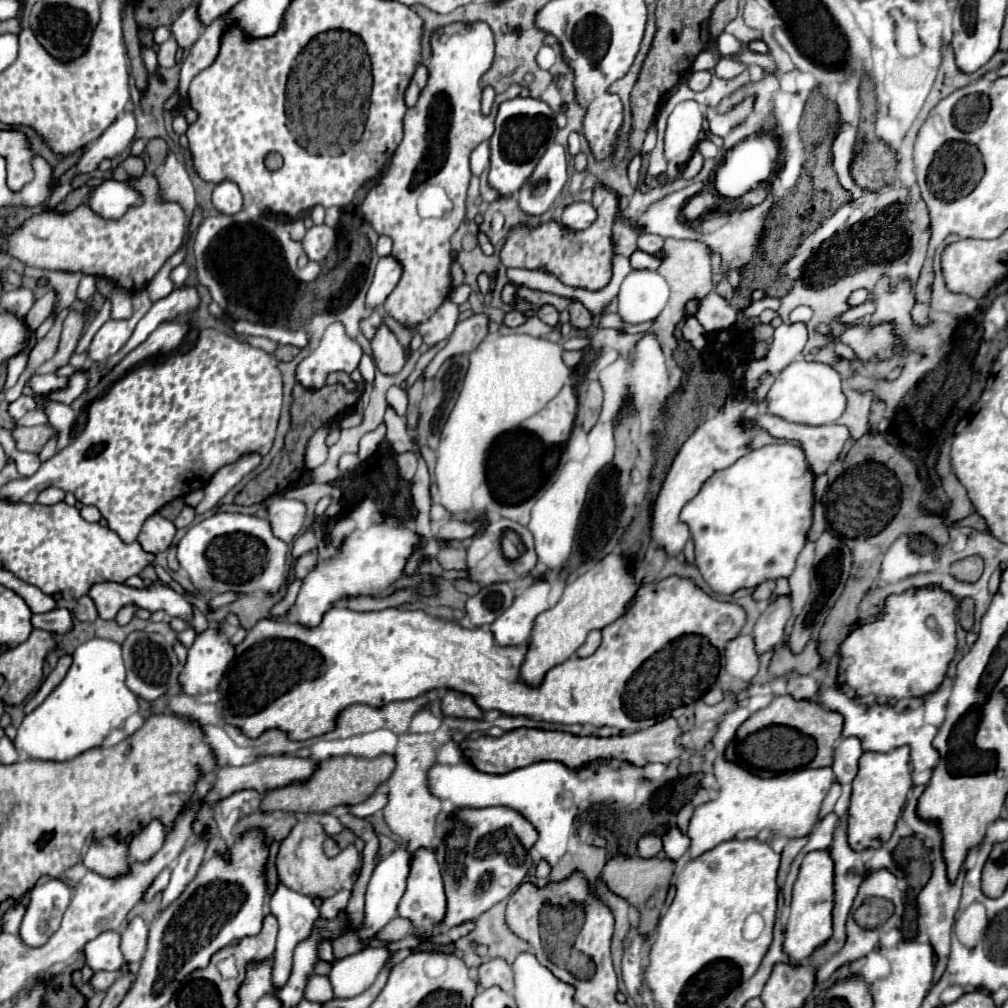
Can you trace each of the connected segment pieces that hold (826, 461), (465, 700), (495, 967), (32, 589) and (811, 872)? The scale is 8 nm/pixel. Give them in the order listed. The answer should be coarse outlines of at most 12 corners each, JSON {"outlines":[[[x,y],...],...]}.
{"outlines":[[[772,414],[746,418],[774,438],[798,440],[820,476],[836,462],[846,426],[792,424]],[[448,690],[444,716],[482,720],[472,696]],[[492,958],[478,968],[482,988],[514,986],[512,968],[502,958]],[[18,578],[14,592],[34,614],[56,606],[52,596]],[[806,854],[784,952],[798,962],[832,936],[834,862]]]}

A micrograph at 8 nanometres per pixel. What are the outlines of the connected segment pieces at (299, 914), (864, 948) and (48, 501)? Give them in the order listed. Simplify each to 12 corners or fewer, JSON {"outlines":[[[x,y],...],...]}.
{"outlines":[[[278,882],[266,906],[280,924],[274,986],[286,984],[292,952],[318,908]],[[846,922],[846,944],[820,966],[816,982],[878,948],[880,930]],[[48,488],[38,494],[38,504],[52,506],[64,500],[60,488]]]}

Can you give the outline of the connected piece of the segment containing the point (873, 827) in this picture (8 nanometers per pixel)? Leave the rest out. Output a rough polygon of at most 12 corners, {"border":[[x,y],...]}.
{"border":[[910,750],[864,752],[848,844],[880,848],[896,828]]}

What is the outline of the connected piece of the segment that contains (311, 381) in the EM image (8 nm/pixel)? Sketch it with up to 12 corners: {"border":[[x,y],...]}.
{"border":[[340,322],[324,332],[320,346],[300,362],[304,388],[324,386],[330,372],[352,374],[360,344]]}

